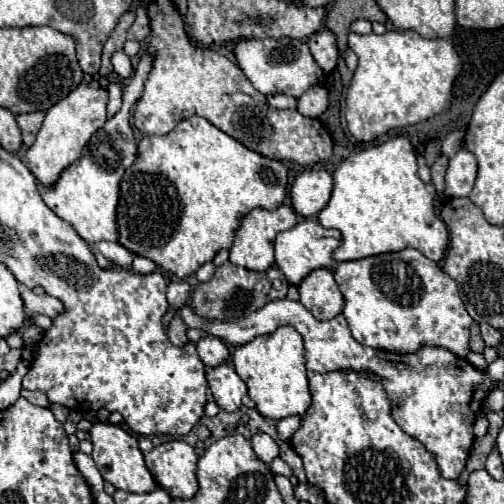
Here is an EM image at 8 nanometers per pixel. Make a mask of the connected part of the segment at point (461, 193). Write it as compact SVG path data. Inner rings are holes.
M460 149L450 159L450 165L446 171L444 195L450 199L468 197L476 181L476 171L478 171L478 163L476 163L474 153L470 153L468 149Z

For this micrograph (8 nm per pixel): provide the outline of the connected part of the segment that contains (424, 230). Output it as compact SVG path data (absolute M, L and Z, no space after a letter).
M394 137L386 143L352 153L334 171L334 191L328 205L318 213L322 227L334 227L342 233L342 245L334 259L354 261L372 255L416 247L428 259L444 259L448 231L434 209L436 189L418 177L416 155L408 137Z

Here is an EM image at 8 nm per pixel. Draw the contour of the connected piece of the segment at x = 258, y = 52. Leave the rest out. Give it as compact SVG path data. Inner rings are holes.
M242 39L236 43L234 55L236 55L238 65L244 71L244 75L250 79L250 83L262 95L284 93L284 95L298 99L310 87L325 83L324 71L314 61L306 41L298 41L298 39L282 39L282 41L278 41L278 39Z

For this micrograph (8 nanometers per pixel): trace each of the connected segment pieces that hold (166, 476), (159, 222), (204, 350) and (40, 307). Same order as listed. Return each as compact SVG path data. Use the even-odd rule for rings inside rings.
M168 441L144 453L146 467L172 499L192 499L198 491L196 451L184 441Z
M192 115L180 121L168 135L144 135L138 143L138 161L124 173L120 183L120 245L152 259L158 267L174 273L178 279L186 279L196 273L200 265L212 261L220 249L232 247L240 221L252 209L278 209L286 199L286 189L288 167L282 161L268 159L244 147L240 141L214 127L208 119Z
M212 335L202 337L196 343L196 349L198 349L198 355L200 355L202 363L208 365L208 367L216 367L216 365L224 363L226 357L228 357L228 349L226 349L224 341L222 339L216 339Z
M20 287L20 295L28 313L42 313L48 317L56 317L64 311L64 303L52 295L34 295L32 289Z

